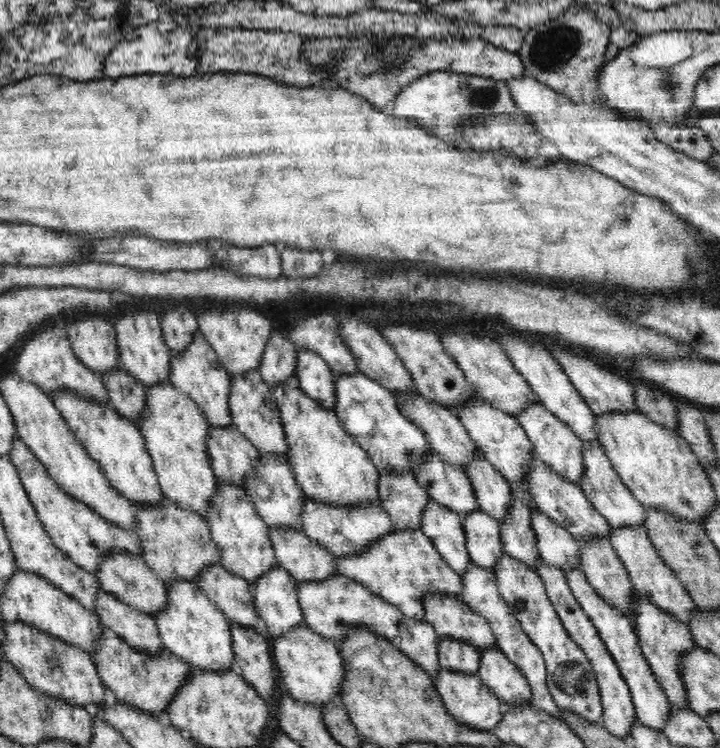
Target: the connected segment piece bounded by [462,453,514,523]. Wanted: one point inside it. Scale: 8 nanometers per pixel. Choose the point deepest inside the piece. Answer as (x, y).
(494, 495)

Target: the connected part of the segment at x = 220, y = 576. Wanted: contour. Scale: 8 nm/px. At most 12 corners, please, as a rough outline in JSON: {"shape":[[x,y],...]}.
{"shape":[[213,565],[197,586],[230,622],[264,626],[252,585]]}

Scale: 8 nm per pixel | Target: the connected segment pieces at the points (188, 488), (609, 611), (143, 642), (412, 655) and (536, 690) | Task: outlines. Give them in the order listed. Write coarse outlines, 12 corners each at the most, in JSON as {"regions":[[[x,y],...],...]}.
{"regions":[[[172,383],[135,424],[165,498],[206,517],[211,422]],[[566,571],[629,686],[637,720],[664,730],[671,702],[642,653],[629,617],[584,572]],[[102,590],[94,612],[126,644],[158,657],[154,616]],[[403,615],[399,649],[430,679],[441,670],[440,636]],[[471,562],[463,596],[522,672],[532,703],[553,717],[543,654],[500,595],[495,572]]]}

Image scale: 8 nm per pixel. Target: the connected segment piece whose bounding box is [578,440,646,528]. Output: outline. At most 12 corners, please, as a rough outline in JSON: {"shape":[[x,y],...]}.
{"shape":[[582,440],[588,501],[610,527],[644,527],[645,507],[604,447]]}

